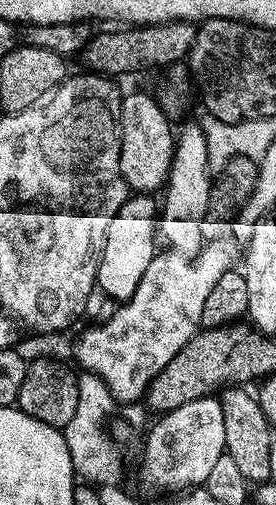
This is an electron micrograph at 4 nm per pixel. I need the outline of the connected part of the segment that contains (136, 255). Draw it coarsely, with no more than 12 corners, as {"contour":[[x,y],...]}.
{"contour":[[132,194],[110,218],[96,283],[115,302],[158,251],[158,204]]}

